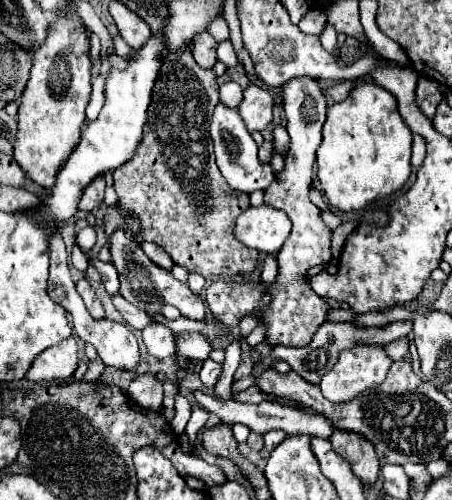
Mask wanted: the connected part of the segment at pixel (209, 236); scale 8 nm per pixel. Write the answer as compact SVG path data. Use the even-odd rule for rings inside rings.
M189 46L181 54L165 54L153 86L143 140L135 156L113 172L119 204L141 220L143 232L137 242L159 244L175 264L203 278L251 272L259 254L233 238L233 222L249 208L249 196L233 190L215 164L209 118L217 104L217 76L197 66Z

